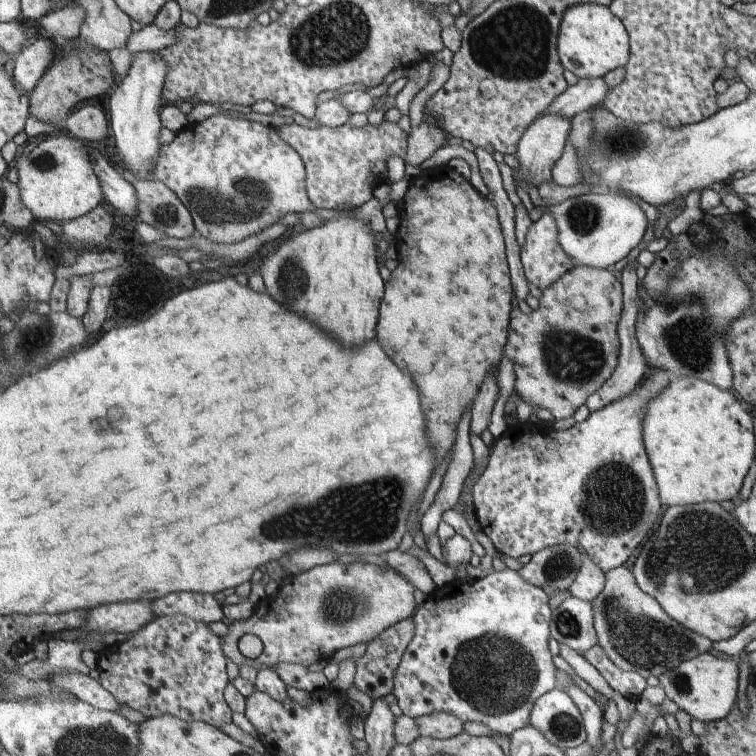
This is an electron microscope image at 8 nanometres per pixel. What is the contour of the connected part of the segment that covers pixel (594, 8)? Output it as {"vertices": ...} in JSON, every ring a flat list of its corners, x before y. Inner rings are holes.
{"vertices":[[592,2,570,6,564,12,563,22,560,22,558,40,560,62,578,79,604,77,612,70,626,66,631,57,630,35,626,24,611,11,610,6]]}

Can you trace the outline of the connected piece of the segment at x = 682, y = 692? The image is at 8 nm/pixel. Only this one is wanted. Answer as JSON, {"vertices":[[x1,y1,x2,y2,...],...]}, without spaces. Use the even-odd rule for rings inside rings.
{"vertices":[[709,653,680,662,676,668,660,676,660,687,678,708,703,723,724,720,738,699,739,666,735,660,723,660]]}

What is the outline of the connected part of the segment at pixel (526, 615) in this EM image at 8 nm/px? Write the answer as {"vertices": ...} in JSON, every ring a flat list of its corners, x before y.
{"vertices":[[506,566,503,570,492,572,486,578,474,579,474,582,457,581,438,587,427,595,426,601,420,605,420,610,416,610,413,615,415,620,415,633,409,645,402,655,399,667,393,676,393,700,398,704,402,715,417,719,424,715,436,712,446,712,462,718,462,722,480,722,488,726,494,733,500,735,512,735,516,730,529,725,532,708,536,702,544,695,548,694,556,686,556,668,552,664,552,654,549,649,548,638,550,638,550,602,549,596,542,588,536,588,534,584,528,582,526,578,516,570]]}

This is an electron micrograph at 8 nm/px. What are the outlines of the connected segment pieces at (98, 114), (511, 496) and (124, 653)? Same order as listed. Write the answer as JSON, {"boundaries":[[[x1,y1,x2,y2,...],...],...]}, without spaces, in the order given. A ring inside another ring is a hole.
{"boundaries":[[[82,106,68,116,65,129,78,138,93,145,100,145,108,136,108,122,100,106]],[[651,370,644,379,644,386,634,388,622,400,592,412,585,422,574,424,566,431,555,431,553,428,536,430,530,423,507,426,504,433,495,439,494,452,473,486,478,523,497,551,518,559,558,544,580,546,604,574,619,568,632,556,662,510,658,486,642,446,642,408,648,406,652,396,662,392,668,384,668,375,667,372]],[[183,614,156,617,131,638,119,644,102,646,97,652,94,675,120,706,138,710,147,717,173,714,185,721,204,721,222,730,232,724,234,718,234,712,228,706,223,693,228,684,228,674,226,656,222,654,222,649,222,640,218,640,218,636,212,634,202,621]]]}

